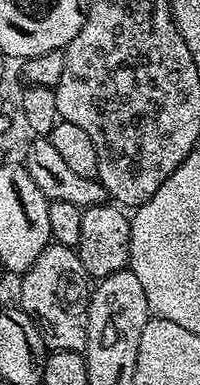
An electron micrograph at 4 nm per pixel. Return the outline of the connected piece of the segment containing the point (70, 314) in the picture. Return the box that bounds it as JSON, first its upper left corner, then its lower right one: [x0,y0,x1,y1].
[19,242,91,352]

